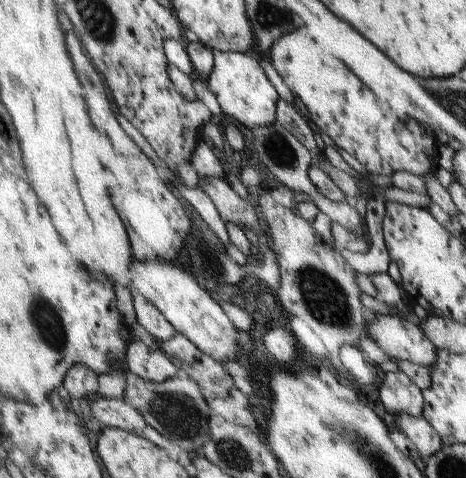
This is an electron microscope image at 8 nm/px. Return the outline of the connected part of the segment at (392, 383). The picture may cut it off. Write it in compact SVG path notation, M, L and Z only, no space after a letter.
M398 368L395 372L386 372L381 375L381 379L380 400L392 416L396 418L399 413L407 413L420 417L424 414L424 391L404 370Z

